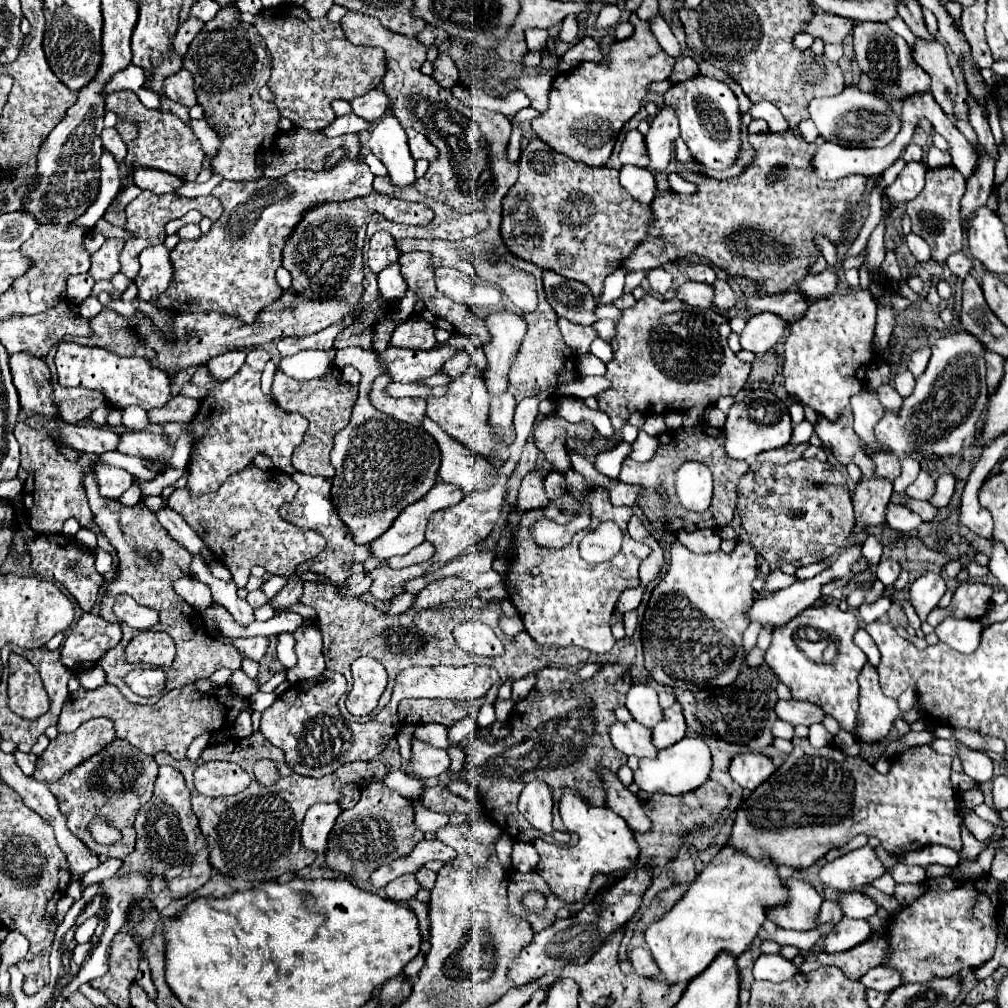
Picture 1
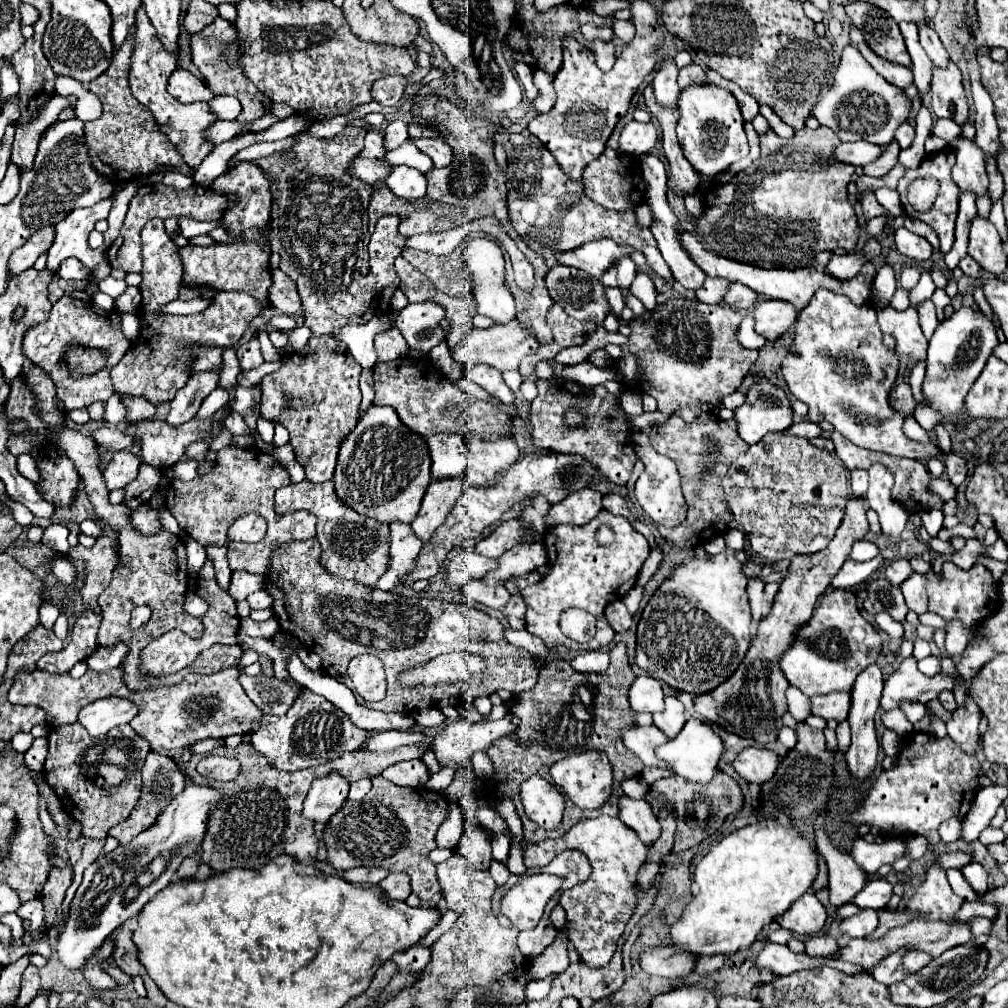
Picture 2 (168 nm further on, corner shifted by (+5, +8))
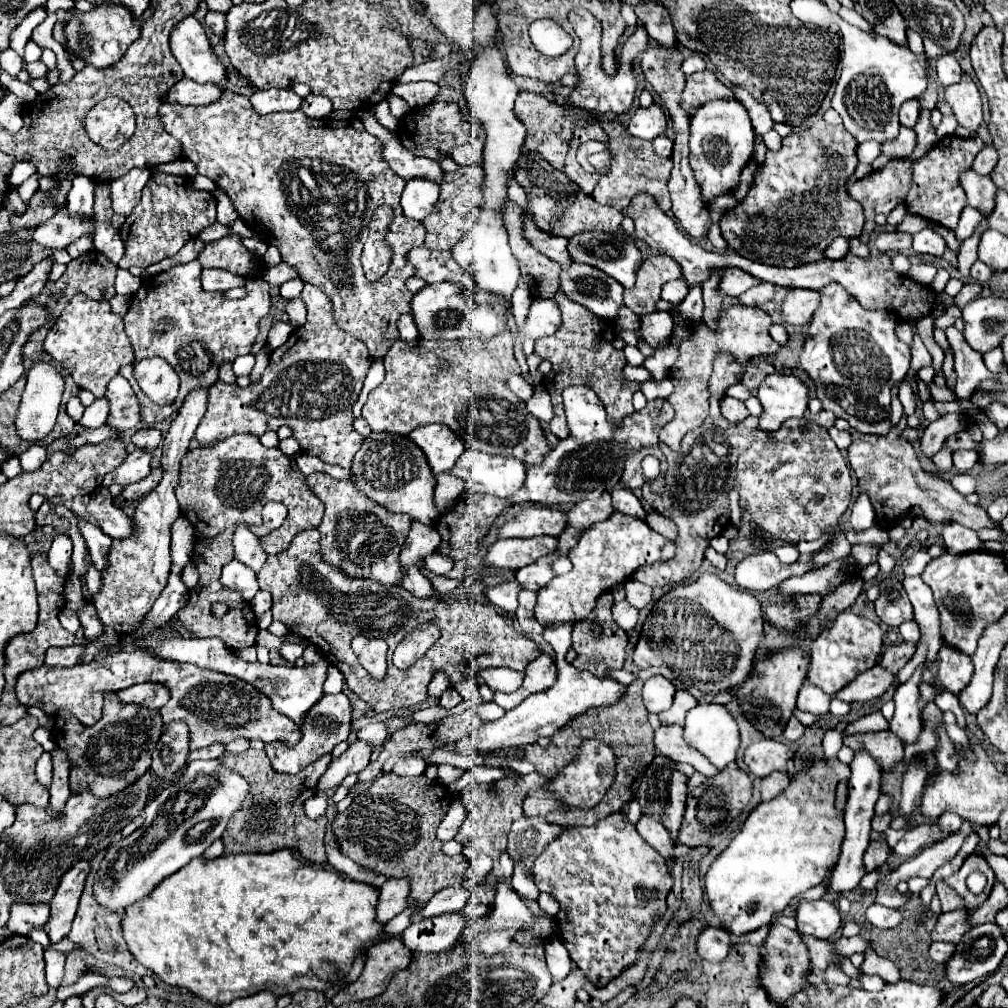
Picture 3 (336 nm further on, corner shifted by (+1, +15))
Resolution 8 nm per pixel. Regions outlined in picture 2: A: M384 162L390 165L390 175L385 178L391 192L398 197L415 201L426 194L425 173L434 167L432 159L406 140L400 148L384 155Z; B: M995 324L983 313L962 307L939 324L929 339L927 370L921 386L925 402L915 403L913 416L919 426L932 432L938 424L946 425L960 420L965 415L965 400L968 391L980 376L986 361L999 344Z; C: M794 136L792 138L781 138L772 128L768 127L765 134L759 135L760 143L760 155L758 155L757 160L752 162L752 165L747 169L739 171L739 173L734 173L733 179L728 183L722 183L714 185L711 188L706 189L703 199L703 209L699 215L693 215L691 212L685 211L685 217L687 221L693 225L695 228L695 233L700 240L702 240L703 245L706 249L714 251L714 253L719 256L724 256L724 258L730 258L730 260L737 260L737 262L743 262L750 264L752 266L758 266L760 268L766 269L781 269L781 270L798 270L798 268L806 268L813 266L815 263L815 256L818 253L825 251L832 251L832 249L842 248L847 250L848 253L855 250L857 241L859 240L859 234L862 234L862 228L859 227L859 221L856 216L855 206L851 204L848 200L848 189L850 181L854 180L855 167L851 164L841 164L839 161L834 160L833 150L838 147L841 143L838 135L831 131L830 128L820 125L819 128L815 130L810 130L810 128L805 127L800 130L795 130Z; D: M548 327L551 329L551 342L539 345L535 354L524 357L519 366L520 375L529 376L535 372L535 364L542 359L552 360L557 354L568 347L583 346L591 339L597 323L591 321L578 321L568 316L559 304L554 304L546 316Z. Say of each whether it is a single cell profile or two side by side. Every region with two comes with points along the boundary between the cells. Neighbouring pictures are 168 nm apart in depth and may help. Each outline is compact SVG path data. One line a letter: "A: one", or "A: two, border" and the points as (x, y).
A: two, border (391, 167), (394, 164), (404, 163), (424, 173)
B: one
C: one
D: one

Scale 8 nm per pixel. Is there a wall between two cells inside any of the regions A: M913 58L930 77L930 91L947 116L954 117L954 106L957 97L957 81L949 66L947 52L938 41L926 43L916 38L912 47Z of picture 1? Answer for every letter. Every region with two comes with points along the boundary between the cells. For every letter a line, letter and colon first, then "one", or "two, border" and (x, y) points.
A: one

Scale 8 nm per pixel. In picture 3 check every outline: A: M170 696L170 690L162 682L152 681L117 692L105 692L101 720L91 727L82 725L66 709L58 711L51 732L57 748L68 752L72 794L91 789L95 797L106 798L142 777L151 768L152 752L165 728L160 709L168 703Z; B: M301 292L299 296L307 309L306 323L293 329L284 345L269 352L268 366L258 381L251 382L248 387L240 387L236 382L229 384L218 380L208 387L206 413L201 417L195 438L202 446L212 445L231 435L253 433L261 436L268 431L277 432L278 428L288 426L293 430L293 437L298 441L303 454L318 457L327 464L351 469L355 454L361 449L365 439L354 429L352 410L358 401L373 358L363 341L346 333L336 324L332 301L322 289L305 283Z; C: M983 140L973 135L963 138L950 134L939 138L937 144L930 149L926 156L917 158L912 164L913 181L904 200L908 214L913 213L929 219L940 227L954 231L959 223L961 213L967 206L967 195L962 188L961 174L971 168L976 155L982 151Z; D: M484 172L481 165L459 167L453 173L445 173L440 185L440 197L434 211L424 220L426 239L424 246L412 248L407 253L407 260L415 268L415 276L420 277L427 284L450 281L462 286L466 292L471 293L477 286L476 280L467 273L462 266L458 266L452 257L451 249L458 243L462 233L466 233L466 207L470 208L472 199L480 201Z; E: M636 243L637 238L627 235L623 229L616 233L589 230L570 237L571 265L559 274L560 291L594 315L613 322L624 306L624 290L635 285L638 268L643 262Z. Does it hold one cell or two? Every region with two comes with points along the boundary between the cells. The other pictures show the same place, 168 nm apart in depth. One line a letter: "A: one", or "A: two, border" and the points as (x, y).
A: two, border (117, 692), (117, 696), (126, 703), (141, 704), (159, 710)
B: one
C: one
D: two, border (422, 246), (436, 248), (450, 250)
E: two, border (571, 263), (579, 262), (599, 268), (625, 288)

